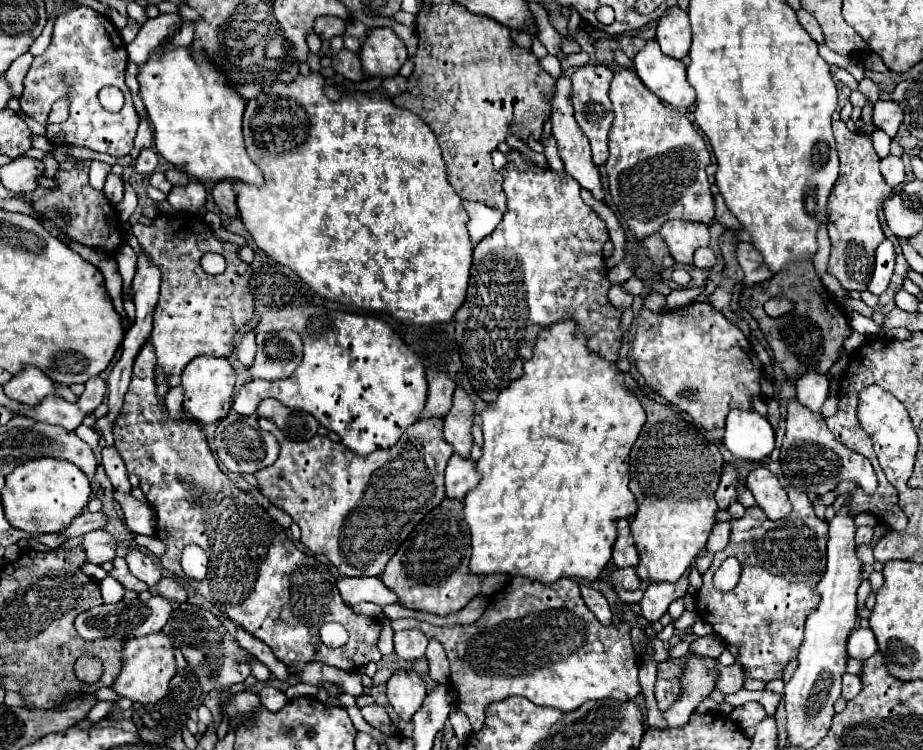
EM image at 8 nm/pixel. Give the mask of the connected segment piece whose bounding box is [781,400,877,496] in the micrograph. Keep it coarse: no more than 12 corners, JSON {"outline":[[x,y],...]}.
{"outline":[[787,404],[781,470],[815,496],[841,480],[875,492],[871,462],[821,414]]}

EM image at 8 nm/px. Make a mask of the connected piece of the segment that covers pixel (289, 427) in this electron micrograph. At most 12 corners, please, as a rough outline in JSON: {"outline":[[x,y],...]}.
{"outline":[[267,398],[257,416],[275,422],[295,442],[311,440],[319,422],[311,414]]}

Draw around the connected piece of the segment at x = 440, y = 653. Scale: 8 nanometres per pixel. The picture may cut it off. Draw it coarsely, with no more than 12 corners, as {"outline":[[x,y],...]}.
{"outline":[[439,640],[427,646],[429,676],[449,680],[449,660]]}

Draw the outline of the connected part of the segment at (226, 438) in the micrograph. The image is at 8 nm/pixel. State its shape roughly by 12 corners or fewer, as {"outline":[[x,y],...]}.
{"outline":[[255,416],[219,422],[215,450],[239,476],[271,466],[277,438]]}

